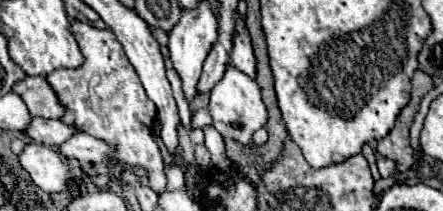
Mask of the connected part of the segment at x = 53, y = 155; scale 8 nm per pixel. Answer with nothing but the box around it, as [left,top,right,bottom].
[18,144,68,194]

